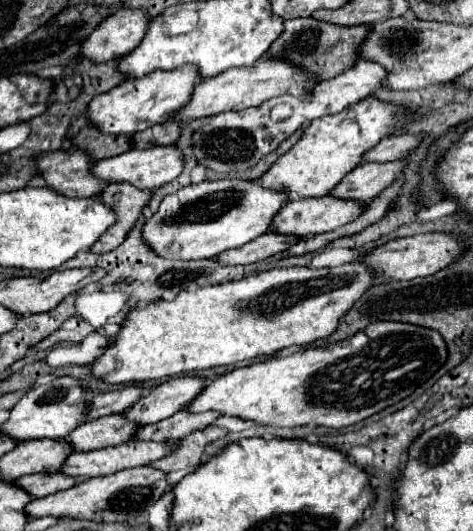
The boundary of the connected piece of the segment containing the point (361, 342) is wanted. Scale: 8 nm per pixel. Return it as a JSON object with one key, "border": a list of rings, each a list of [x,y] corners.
{"border":[[[377,321],[345,341],[329,343],[323,347],[309,347],[301,353],[277,357],[273,361],[251,363],[247,367],[233,369],[213,381],[207,381],[201,395],[197,395],[197,399],[193,399],[193,403],[189,403],[185,411],[189,413],[217,411],[221,415],[241,417],[259,425],[273,425],[273,427],[321,425],[341,429],[359,423],[371,417],[373,413],[379,413],[387,405],[395,405],[397,401],[411,395],[445,363],[445,359],[447,359],[447,345],[437,331],[397,321]]]}

